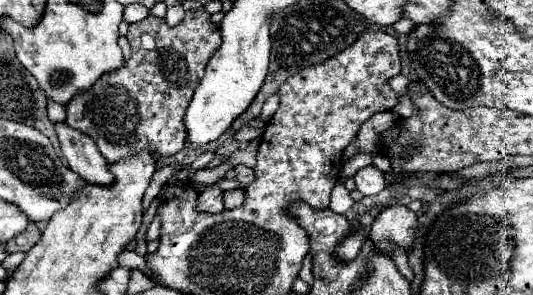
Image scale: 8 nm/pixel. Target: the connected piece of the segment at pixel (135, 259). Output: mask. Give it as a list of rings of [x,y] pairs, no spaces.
[[[124,251],[118,255],[118,265],[126,269],[140,269],[142,273],[146,271],[146,257],[136,255],[134,251]]]

